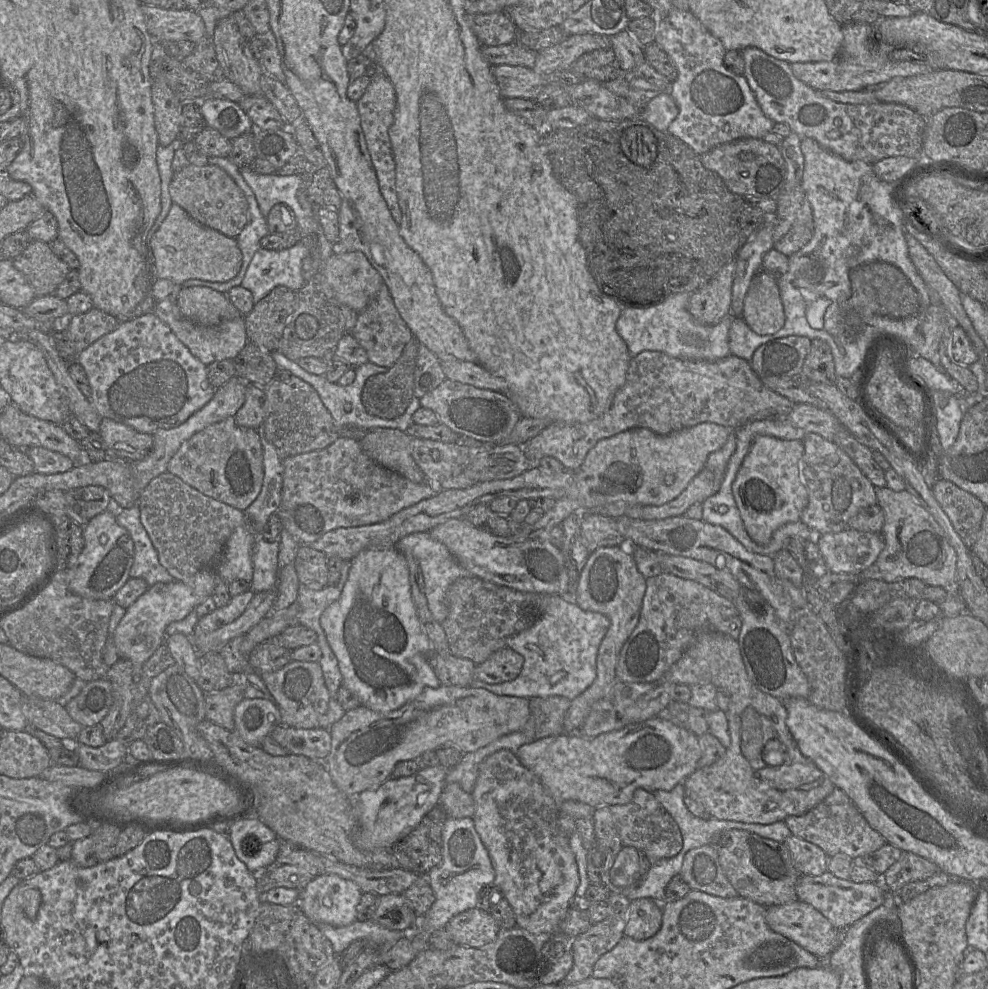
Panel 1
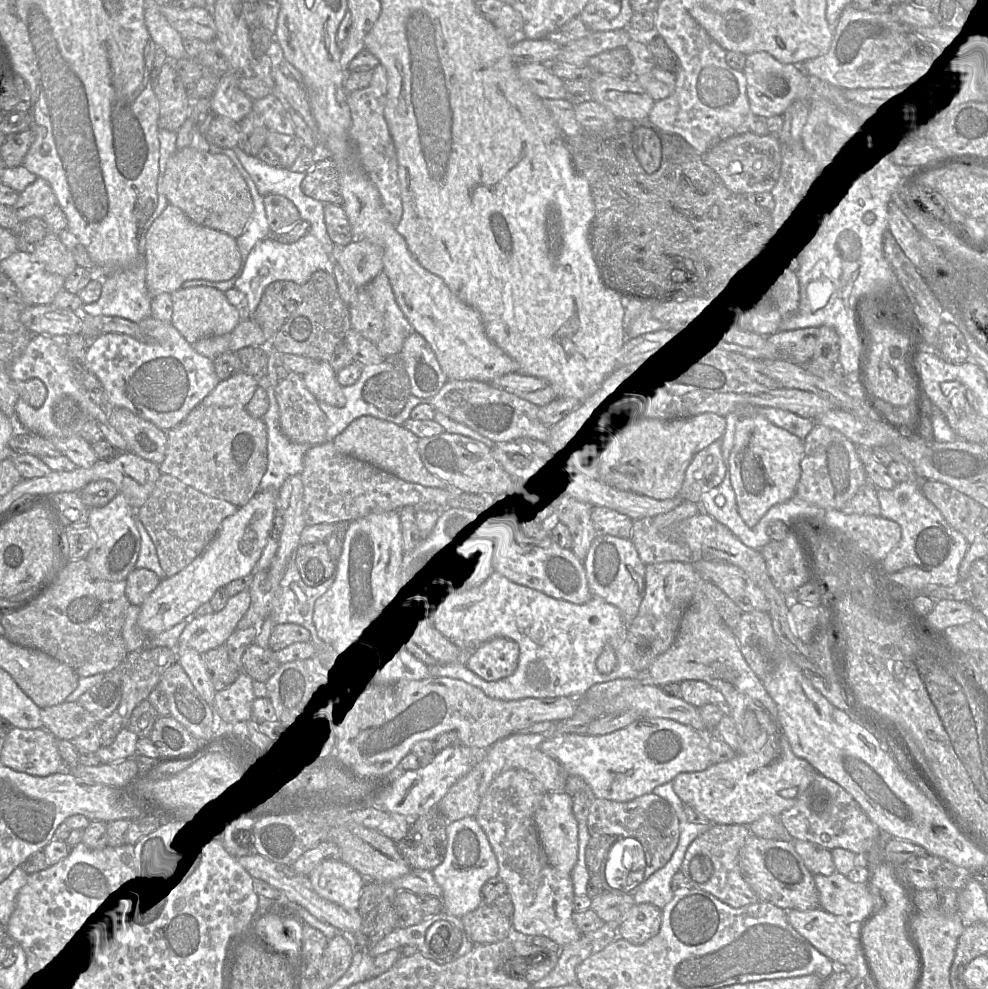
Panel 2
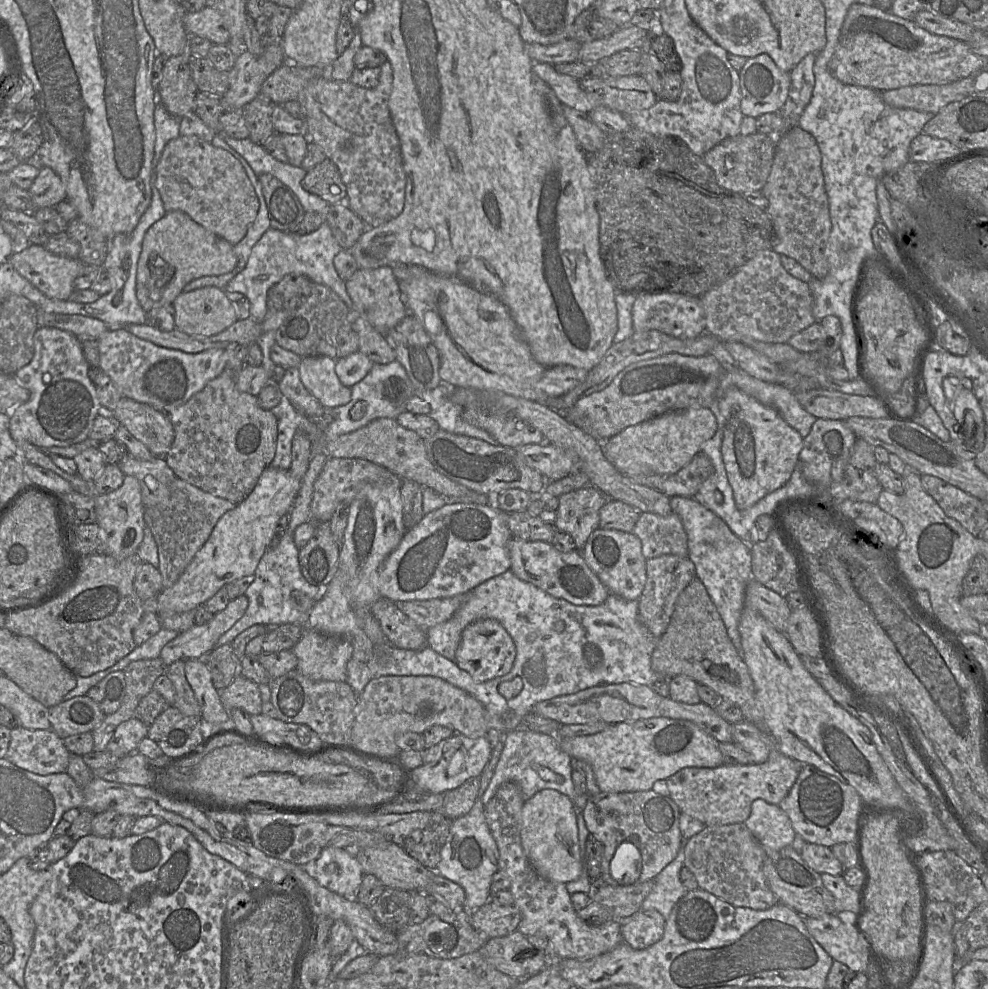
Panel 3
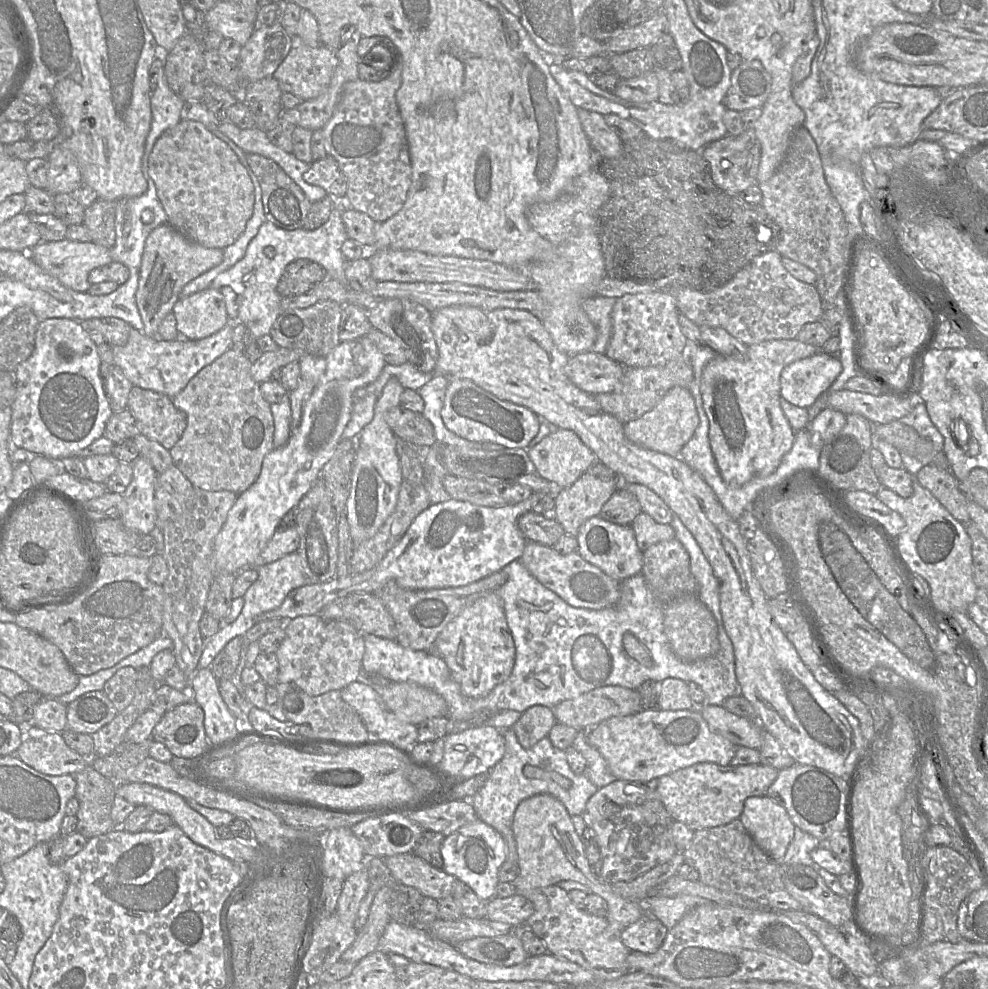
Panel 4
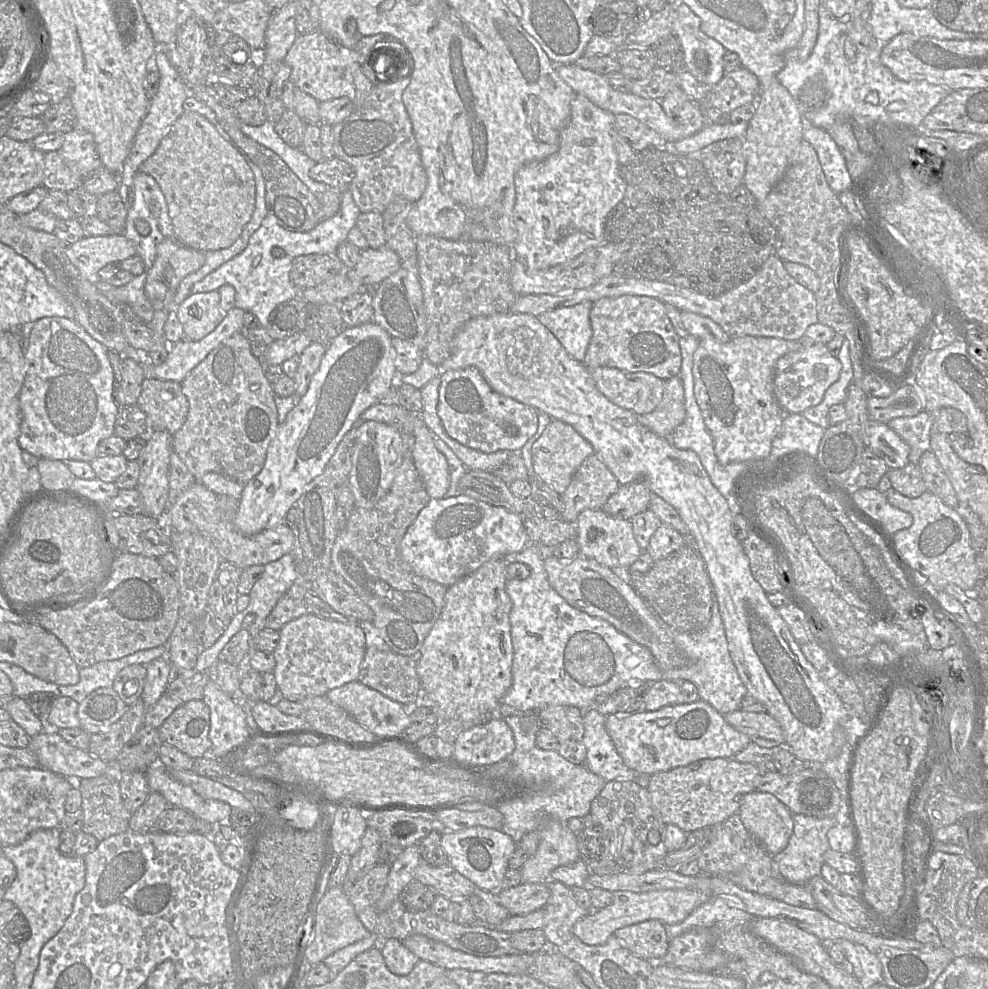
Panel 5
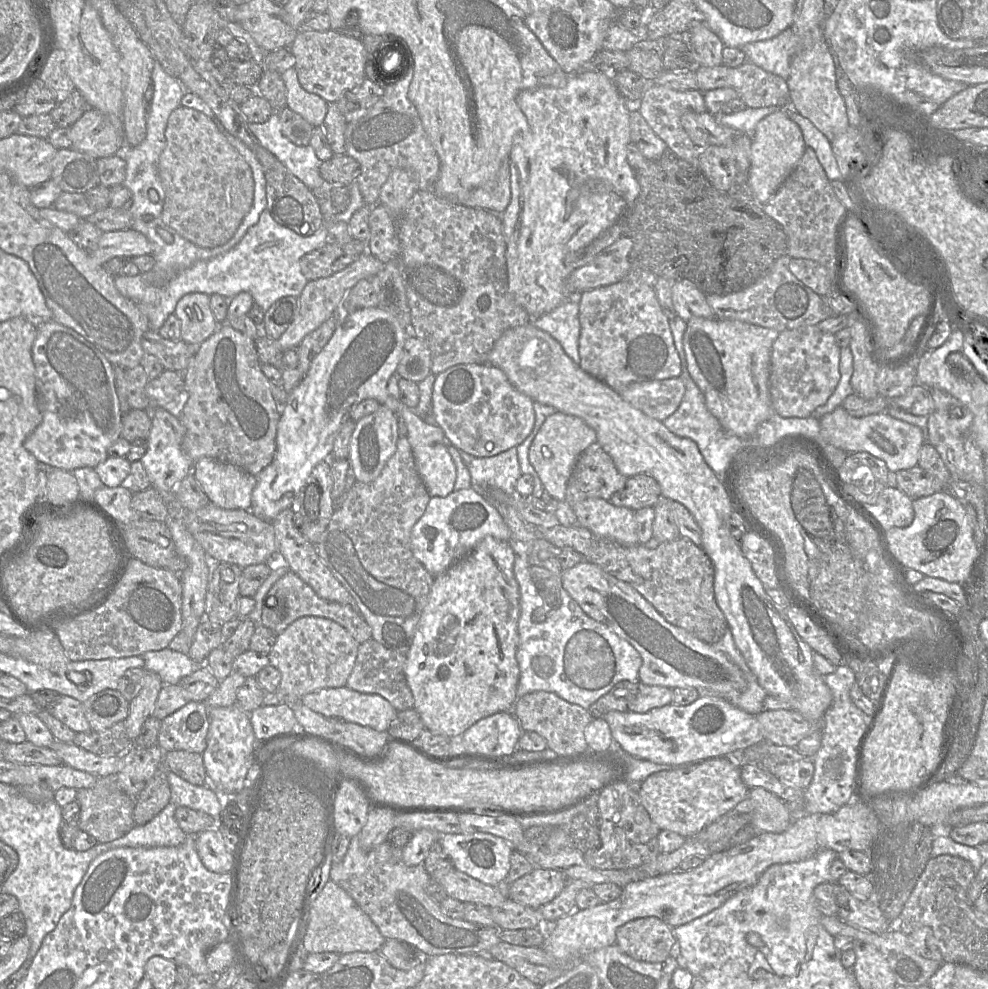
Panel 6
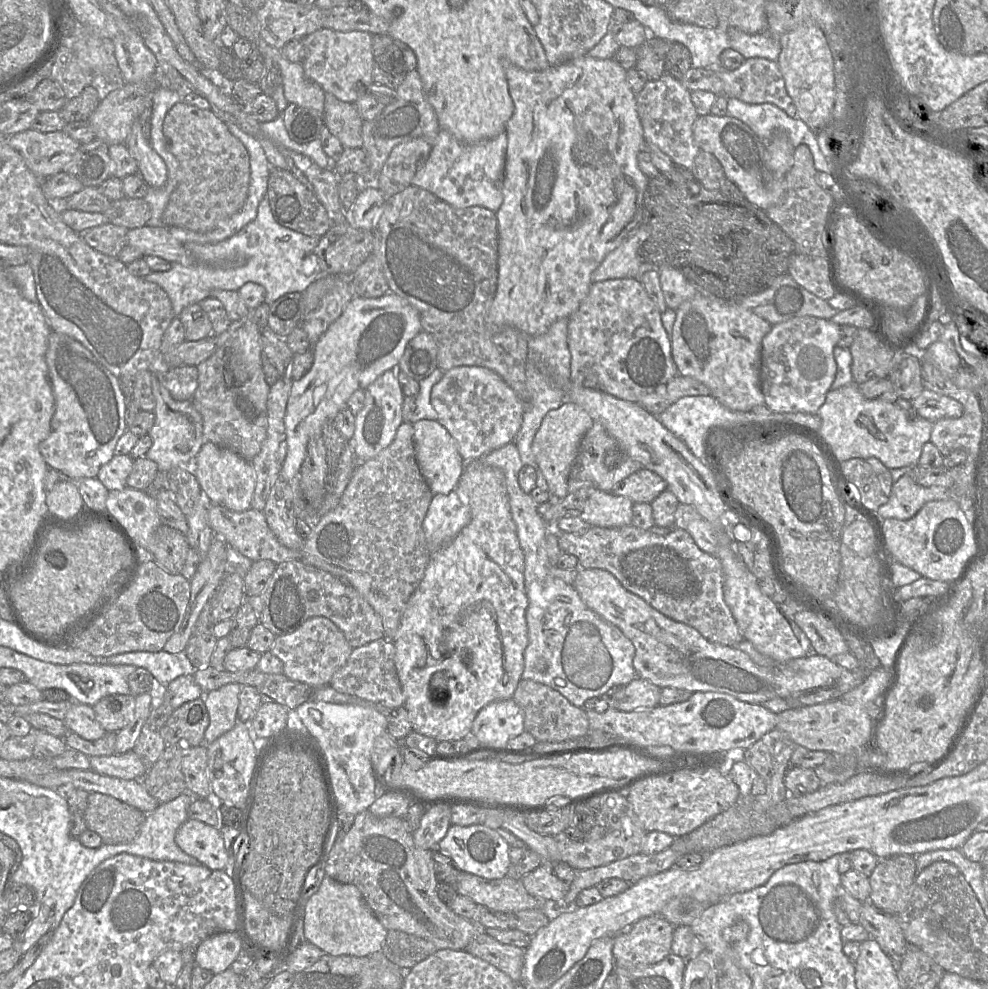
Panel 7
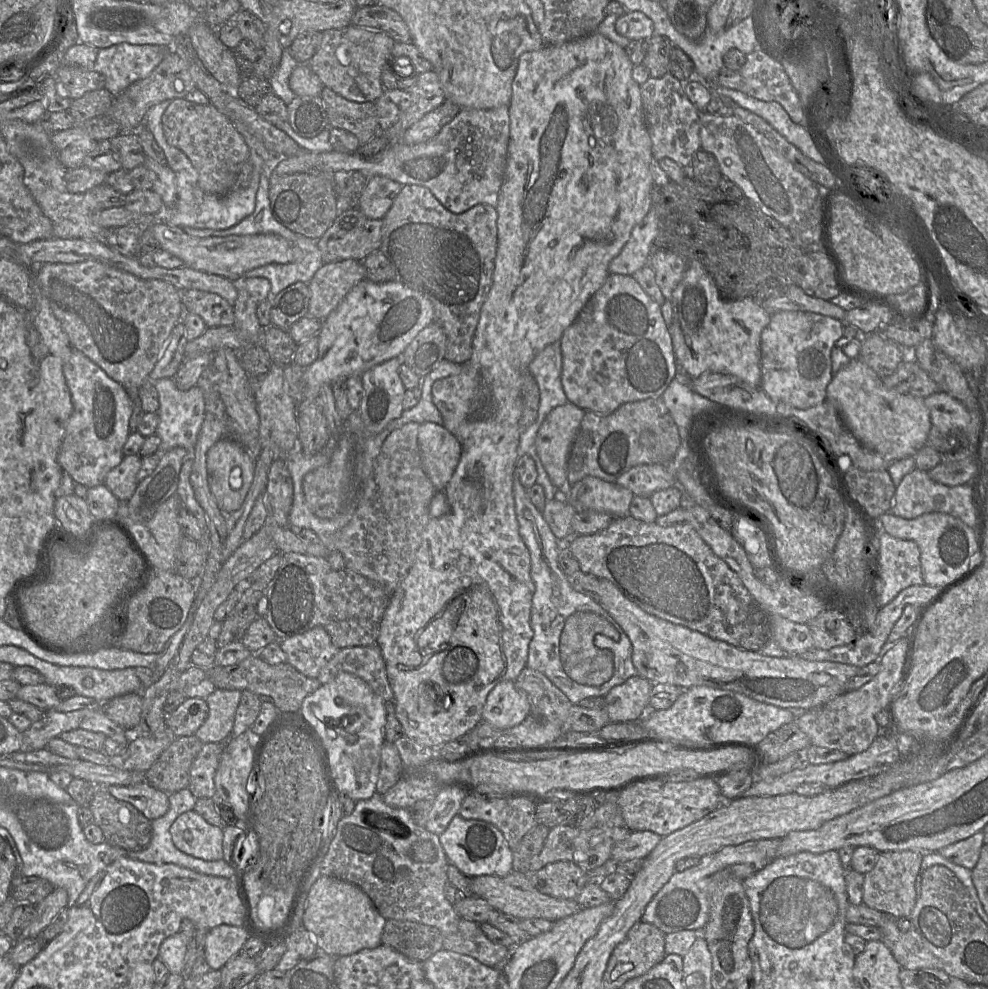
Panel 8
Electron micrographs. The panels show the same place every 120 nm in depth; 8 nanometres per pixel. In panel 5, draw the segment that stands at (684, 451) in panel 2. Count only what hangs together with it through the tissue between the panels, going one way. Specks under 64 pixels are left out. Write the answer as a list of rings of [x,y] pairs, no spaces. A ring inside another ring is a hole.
[[[679,375],[665,381],[663,397],[650,413],[637,415],[644,427],[662,438],[669,438],[686,416],[683,383]]]

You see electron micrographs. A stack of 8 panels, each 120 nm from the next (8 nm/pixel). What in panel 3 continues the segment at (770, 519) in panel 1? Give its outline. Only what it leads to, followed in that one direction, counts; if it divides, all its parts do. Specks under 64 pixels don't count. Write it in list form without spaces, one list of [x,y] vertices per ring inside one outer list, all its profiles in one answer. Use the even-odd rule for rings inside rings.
[[[737,387],[727,388],[718,407],[725,419],[721,453],[736,507],[747,509],[767,494],[782,487],[798,463],[803,438],[779,413]]]

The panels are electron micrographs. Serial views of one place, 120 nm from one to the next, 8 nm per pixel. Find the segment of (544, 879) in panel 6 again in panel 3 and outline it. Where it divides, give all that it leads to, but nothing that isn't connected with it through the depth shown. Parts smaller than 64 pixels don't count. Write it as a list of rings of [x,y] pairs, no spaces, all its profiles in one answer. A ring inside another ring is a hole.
[[[490,900],[468,912],[472,926],[477,931],[485,933],[489,939],[511,934],[518,929],[521,921],[521,913],[516,906],[496,905]]]

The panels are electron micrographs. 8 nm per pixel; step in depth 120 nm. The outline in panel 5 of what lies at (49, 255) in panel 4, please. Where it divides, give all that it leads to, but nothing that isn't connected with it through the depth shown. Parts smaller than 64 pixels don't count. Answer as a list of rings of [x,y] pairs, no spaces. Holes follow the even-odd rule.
[[[109,234],[105,236],[90,236],[68,245],[67,256],[71,263],[79,270],[82,277],[92,284],[100,283],[99,270],[110,263],[120,263],[137,254],[135,244],[123,234]]]

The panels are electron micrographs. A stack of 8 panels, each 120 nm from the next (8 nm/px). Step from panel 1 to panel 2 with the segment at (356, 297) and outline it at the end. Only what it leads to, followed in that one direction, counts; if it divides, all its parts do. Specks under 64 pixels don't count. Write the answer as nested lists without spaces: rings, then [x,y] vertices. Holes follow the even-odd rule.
[[[369,240],[351,241],[345,246],[336,246],[332,259],[334,263],[339,264],[349,275],[357,288],[368,284],[379,272],[383,270],[383,250]]]

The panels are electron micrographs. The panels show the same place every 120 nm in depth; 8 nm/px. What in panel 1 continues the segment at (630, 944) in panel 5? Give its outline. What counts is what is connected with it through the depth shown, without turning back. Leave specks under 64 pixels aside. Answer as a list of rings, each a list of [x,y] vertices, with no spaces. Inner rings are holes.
[[[651,898],[630,901],[624,936],[642,941],[654,936],[662,925],[662,904]]]

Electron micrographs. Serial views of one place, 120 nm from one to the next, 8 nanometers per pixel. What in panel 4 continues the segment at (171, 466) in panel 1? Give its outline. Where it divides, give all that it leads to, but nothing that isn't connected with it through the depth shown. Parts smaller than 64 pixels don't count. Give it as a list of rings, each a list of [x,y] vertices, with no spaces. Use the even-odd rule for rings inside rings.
[[[230,348],[211,364],[202,368],[186,387],[172,398],[173,405],[186,414],[187,424],[169,453],[173,465],[195,488],[206,491],[227,490],[240,495],[258,479],[265,455],[274,449],[271,404],[263,398],[260,384],[252,379],[251,365],[245,352]]]

